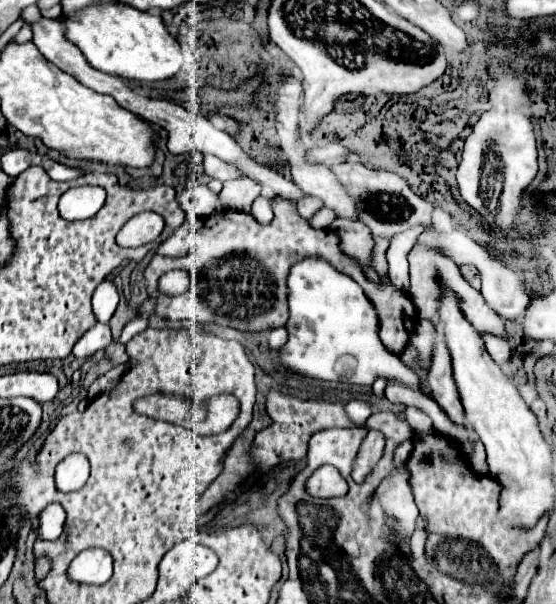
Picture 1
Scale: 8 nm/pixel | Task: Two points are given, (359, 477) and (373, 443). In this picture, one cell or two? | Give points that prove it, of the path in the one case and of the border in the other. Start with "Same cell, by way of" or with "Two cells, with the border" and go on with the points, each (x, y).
Same cell, by way of (366, 459)

